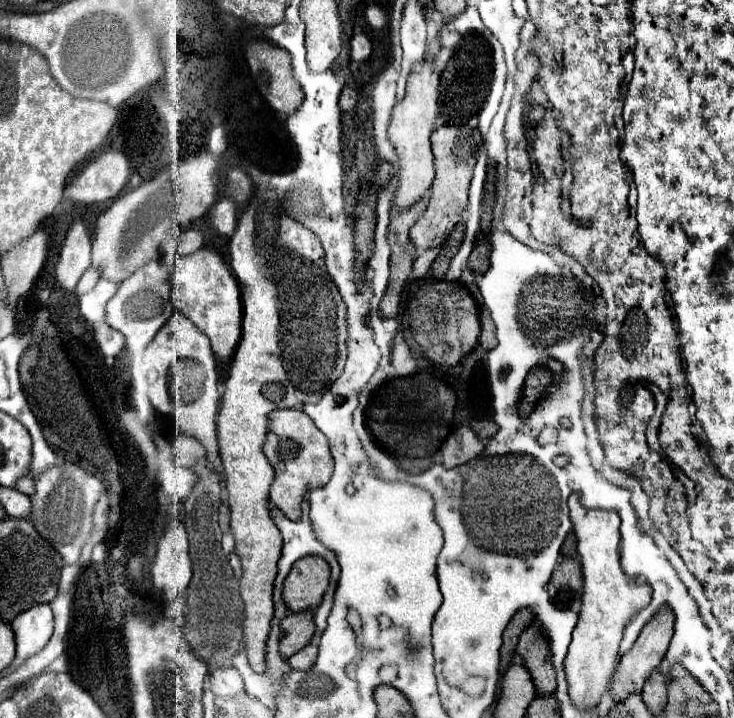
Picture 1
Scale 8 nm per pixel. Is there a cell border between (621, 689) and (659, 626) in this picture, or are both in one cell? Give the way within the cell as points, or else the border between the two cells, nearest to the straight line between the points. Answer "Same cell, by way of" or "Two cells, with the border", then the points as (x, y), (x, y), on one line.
Same cell, by way of (638, 656)

